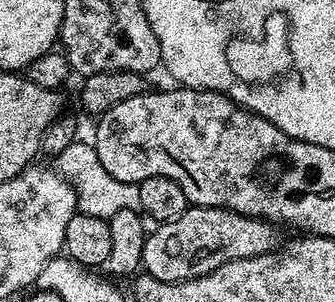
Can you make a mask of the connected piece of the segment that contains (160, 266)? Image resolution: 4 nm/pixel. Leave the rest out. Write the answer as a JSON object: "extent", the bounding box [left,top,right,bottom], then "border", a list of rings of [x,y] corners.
{"extent":[142,205,279,283],"border":[[[190,205],[176,221],[163,223],[153,229],[155,231],[147,234],[143,247],[142,267],[145,274],[169,283],[199,279],[220,269],[225,263],[269,255],[279,246],[279,228],[275,224],[226,211],[223,207]]]}

